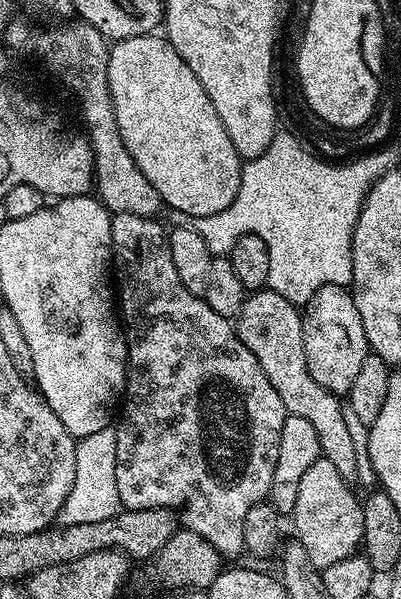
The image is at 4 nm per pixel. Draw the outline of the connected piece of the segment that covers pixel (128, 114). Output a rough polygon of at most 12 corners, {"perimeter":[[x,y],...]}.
{"perimeter":[[160,34],[108,50],[130,158],[171,211],[209,216],[242,161]]}

